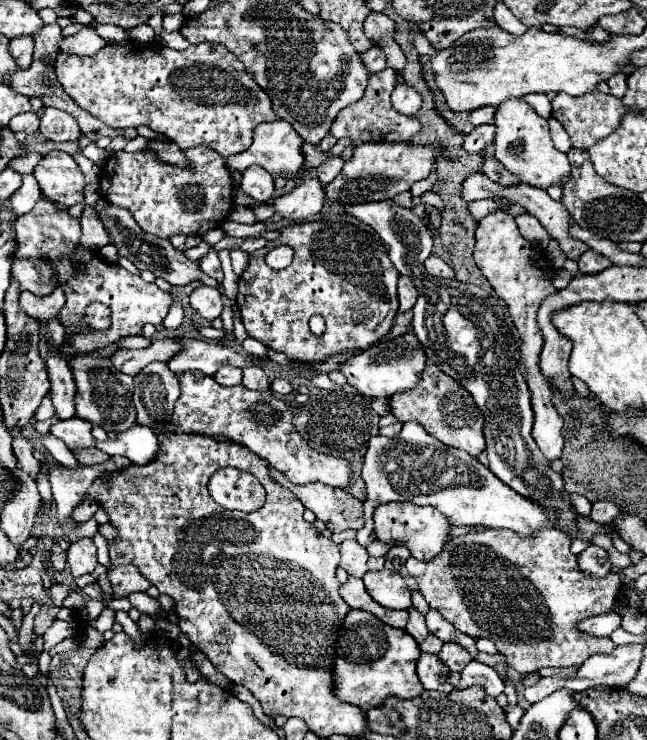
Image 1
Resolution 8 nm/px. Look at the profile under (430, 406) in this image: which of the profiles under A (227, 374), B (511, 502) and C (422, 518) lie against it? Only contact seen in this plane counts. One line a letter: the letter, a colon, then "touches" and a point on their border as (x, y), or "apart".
A: apart
B: touches (438, 439)
C: apart

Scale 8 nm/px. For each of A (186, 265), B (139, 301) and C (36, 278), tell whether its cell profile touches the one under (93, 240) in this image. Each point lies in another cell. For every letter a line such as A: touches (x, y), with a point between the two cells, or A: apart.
A: touches (105, 229)
B: touches (80, 237)
C: apart

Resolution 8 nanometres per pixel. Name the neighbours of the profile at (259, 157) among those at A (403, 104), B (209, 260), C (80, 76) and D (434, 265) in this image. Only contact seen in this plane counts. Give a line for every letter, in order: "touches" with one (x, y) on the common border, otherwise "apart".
A: apart
B: apart
C: touches (252, 138)
D: apart

